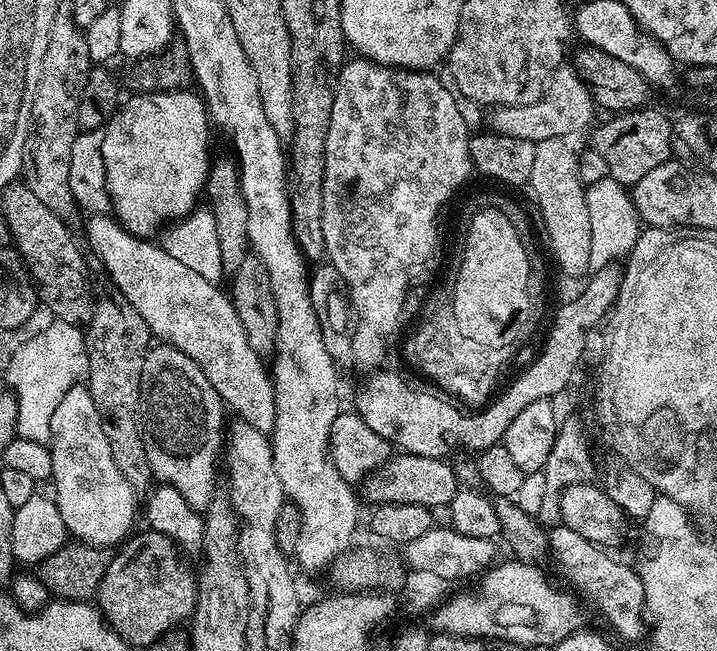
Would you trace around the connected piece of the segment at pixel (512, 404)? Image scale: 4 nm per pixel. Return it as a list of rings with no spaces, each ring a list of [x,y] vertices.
[[[616,262],[595,269],[583,281],[584,289],[569,304],[564,304],[557,310],[556,317],[552,320],[552,329],[549,330],[536,361],[529,368],[522,369],[513,378],[512,385],[493,404],[485,403],[481,412],[467,412],[455,404],[455,399],[444,394],[435,396],[432,392],[419,392],[418,389],[411,388],[396,372],[376,372],[361,386],[360,393],[356,396],[356,415],[362,418],[362,422],[366,422],[366,426],[370,426],[370,430],[374,430],[374,434],[386,438],[400,452],[426,458],[444,458],[449,455],[447,452],[455,450],[456,444],[460,448],[469,448],[472,451],[469,453],[472,454],[486,451],[490,446],[503,441],[510,422],[514,422],[514,418],[518,418],[518,413],[526,410],[530,402],[550,400],[552,395],[572,384],[572,375],[575,374],[576,366],[584,354],[584,347],[588,344],[588,331],[611,313],[623,277],[621,265]]]

